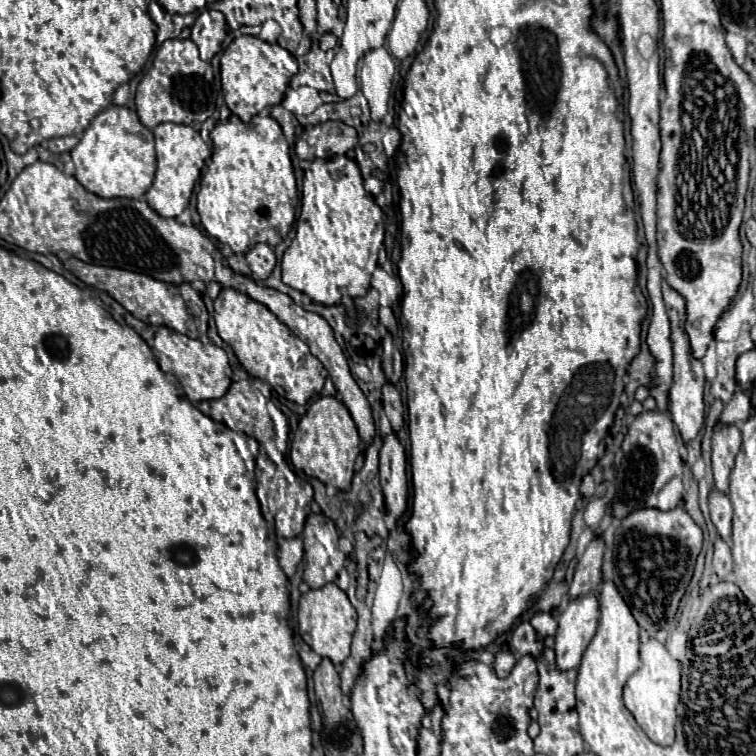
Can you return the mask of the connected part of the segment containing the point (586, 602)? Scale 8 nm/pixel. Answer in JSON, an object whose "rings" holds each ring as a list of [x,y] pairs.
{"rings":[[[577,597],[559,613],[559,629],[555,635],[555,653],[559,669],[575,669],[581,663],[583,651],[595,637],[599,625],[599,597]]]}

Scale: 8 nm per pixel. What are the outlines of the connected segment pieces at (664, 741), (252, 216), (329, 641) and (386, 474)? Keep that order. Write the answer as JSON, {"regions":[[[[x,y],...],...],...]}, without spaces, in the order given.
{"regions":[[[[649,639],[641,643],[641,661],[643,665],[627,679],[623,687],[623,701],[625,707],[635,717],[637,725],[647,733],[651,741],[657,745],[673,745],[675,741],[675,721],[677,721],[677,703],[681,693],[681,667],[679,663],[669,655],[663,643],[657,639]]],[[[231,115],[225,123],[217,123],[213,127],[211,141],[211,161],[202,171],[197,193],[197,211],[201,215],[201,225],[213,239],[231,247],[233,253],[247,253],[257,243],[267,243],[269,247],[275,247],[287,237],[299,203],[289,145],[283,137],[279,123],[269,115],[257,115],[249,123],[243,123],[239,117]]],[[[329,583],[321,589],[311,589],[299,599],[299,635],[301,639],[321,657],[333,661],[339,669],[341,663],[350,655],[351,637],[357,625],[357,613],[345,591],[341,591],[335,583]]],[[[389,433],[383,439],[383,447],[379,451],[379,469],[381,469],[381,487],[389,511],[395,519],[403,515],[407,509],[407,475],[405,475],[407,459],[405,449],[397,437],[397,433]]]]}

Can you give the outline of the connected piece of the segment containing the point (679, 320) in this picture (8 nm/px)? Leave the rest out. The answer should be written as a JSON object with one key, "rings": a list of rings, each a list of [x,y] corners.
{"rings":[[[665,281],[661,283],[661,287],[663,287],[663,299],[665,299],[667,315],[669,315],[669,321],[671,321],[671,341],[673,341],[673,355],[675,355],[673,387],[671,387],[671,393],[669,393],[669,401],[671,401],[669,403],[669,413],[671,413],[671,421],[675,423],[675,429],[677,429],[681,441],[687,445],[689,441],[693,441],[697,437],[699,429],[704,424],[705,374],[701,361],[691,355],[689,337],[683,331],[683,323],[685,323],[685,301],[683,301],[683,297],[677,291],[673,291]]]}

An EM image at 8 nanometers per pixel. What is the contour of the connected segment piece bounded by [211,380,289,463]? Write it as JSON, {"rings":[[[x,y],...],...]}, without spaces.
{"rings":[[[250,380],[235,381],[221,399],[211,401],[211,409],[213,409],[213,413],[217,417],[221,417],[221,421],[229,429],[233,429],[237,433],[245,433],[245,435],[257,439],[267,449],[269,457],[275,463],[283,461],[283,455],[275,447],[275,440],[279,440],[279,447],[288,448],[288,419],[269,397],[265,397],[261,391],[257,391],[257,389],[251,387]]]}

